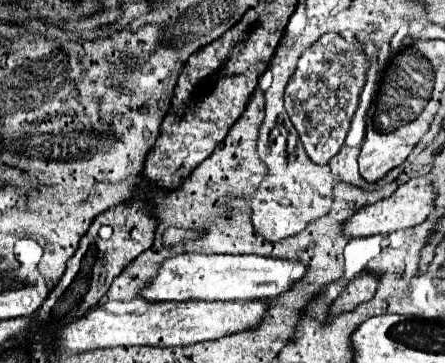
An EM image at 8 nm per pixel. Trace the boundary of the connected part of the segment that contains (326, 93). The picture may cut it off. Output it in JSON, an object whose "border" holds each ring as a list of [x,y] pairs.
{"border":[[[338,34],[322,36],[300,56],[298,68],[286,86],[284,104],[306,154],[316,164],[326,164],[342,148],[350,120],[358,106],[358,94],[366,70],[368,60],[360,50],[360,44],[348,44]]]}

